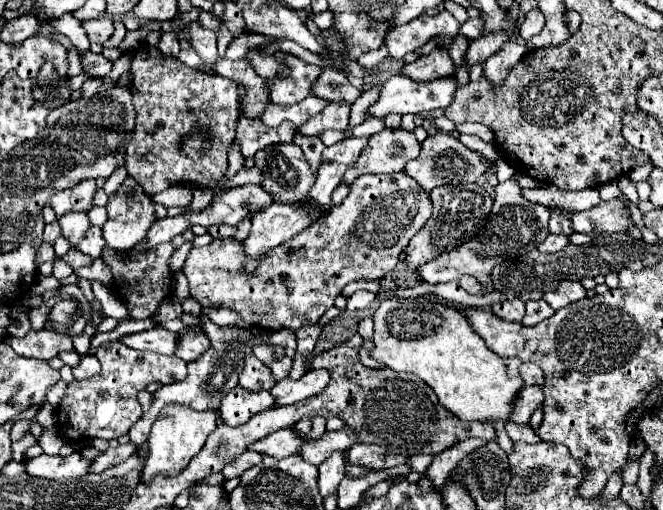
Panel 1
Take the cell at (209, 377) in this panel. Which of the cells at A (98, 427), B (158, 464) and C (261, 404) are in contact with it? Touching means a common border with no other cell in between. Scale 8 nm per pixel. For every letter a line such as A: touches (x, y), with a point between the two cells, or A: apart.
A: touches (180, 379)
B: touches (183, 405)
C: touches (225, 398)

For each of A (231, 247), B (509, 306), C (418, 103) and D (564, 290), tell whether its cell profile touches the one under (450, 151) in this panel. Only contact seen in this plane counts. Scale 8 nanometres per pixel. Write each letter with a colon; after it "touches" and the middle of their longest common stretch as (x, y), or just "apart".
A: touches (417, 181)
B: apart
C: apart
D: apart

